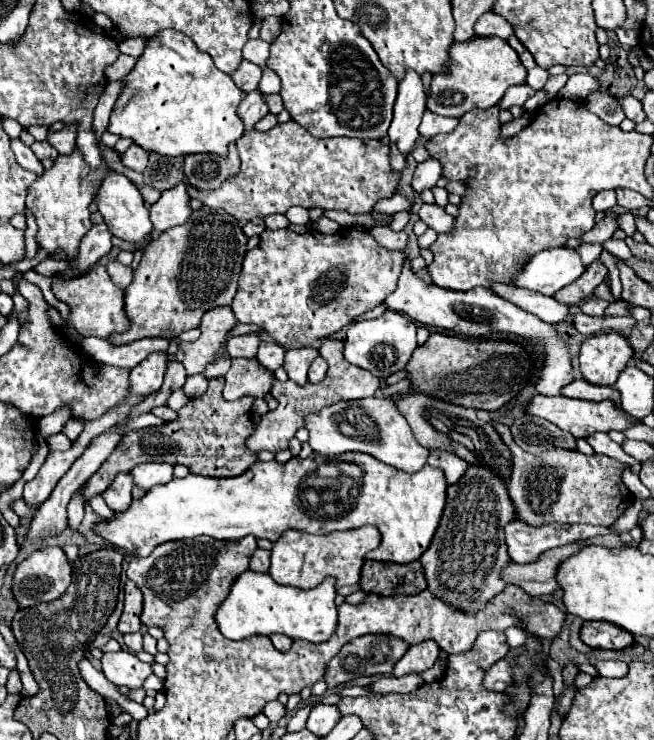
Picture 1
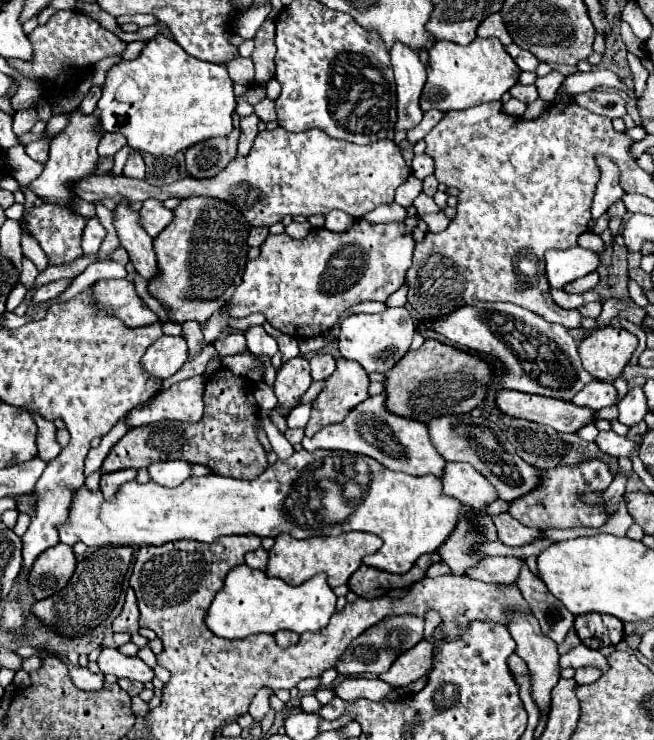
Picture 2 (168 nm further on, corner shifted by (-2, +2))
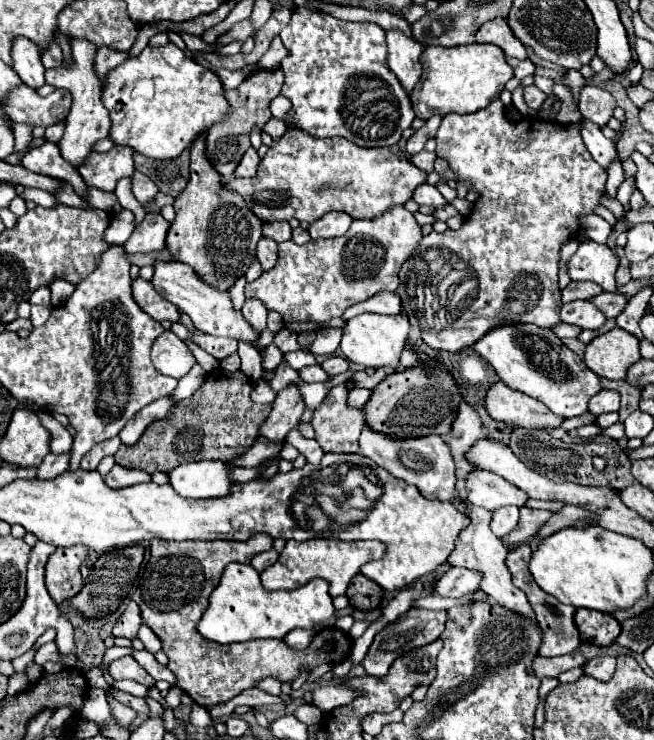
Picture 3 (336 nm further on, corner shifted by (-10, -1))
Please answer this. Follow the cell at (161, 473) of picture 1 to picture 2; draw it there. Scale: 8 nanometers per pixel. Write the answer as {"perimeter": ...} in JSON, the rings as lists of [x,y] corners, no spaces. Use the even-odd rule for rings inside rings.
{"perimeter":[[[173,460],[173,462],[155,462],[149,468],[149,476],[153,482],[157,482],[159,486],[165,488],[173,488],[179,486],[183,480],[187,480],[191,476],[189,464],[183,460]]]}

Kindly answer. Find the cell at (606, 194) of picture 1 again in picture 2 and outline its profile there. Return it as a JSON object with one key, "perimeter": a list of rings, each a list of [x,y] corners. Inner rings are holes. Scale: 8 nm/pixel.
{"perimeter":[[[597,158],[597,162],[601,162],[601,182],[597,184],[597,192],[591,204],[591,214],[593,218],[603,216],[611,204],[615,204],[617,200],[623,198],[623,190],[619,186],[619,170],[617,166],[609,160],[609,158]]]}

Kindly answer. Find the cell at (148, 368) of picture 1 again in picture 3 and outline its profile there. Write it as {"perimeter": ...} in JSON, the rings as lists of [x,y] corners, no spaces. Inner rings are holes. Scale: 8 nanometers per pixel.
{"perimeter":[[[163,331],[151,347],[151,361],[163,375],[181,379],[195,365],[195,357],[185,341],[175,337],[171,331]]]}

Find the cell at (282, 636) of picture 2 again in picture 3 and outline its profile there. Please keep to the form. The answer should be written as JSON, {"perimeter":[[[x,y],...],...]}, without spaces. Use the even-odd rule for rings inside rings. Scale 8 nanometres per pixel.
{"perimeter":[[[293,629],[291,633],[287,633],[285,635],[285,643],[291,647],[291,649],[307,649],[309,647],[309,643],[311,643],[311,639],[313,639],[313,635],[315,635],[315,631],[311,629]]]}

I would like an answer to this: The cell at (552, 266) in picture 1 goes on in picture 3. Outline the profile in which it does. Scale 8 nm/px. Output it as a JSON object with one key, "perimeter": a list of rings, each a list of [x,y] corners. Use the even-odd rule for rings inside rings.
{"perimeter":[[[583,241],[569,261],[569,275],[573,281],[595,281],[603,287],[603,291],[613,293],[617,287],[615,283],[617,267],[619,259],[607,245]]]}

